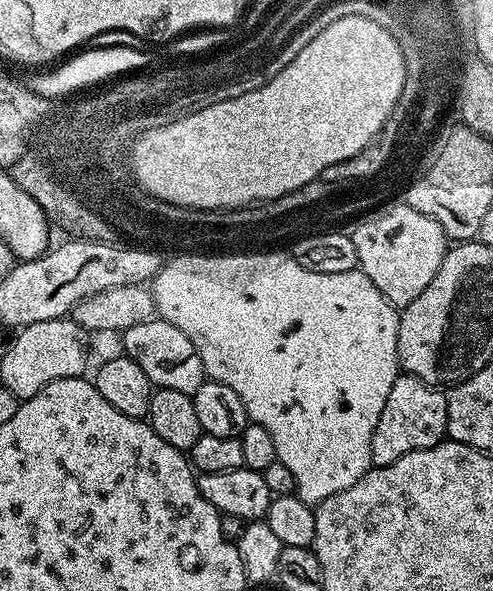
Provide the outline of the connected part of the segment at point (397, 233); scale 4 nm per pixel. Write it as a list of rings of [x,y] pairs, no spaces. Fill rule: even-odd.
[[[398,205],[368,214],[355,224],[349,234],[357,253],[358,270],[363,271],[397,309],[421,297],[425,285],[437,277],[437,269],[441,269],[441,261],[449,250],[449,240],[441,225],[437,225],[433,217],[425,217],[425,213],[417,213],[417,209]]]

